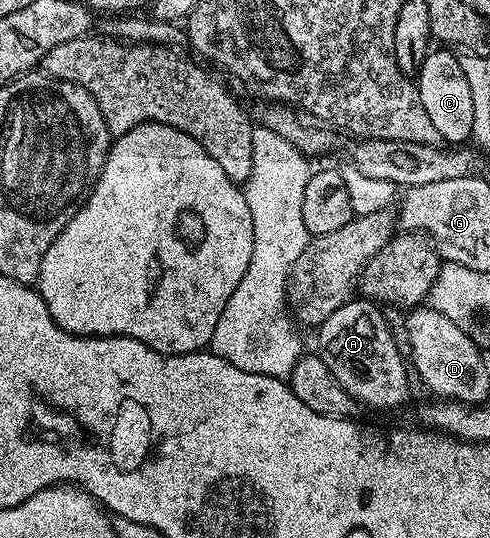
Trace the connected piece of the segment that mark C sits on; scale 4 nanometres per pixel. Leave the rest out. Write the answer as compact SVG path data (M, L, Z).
M438 48L429 51L427 57L416 73L416 85L420 92L421 104L435 125L441 141L449 145L463 145L471 137L473 123L472 92L469 91L468 80L465 79L461 59L448 48Z

